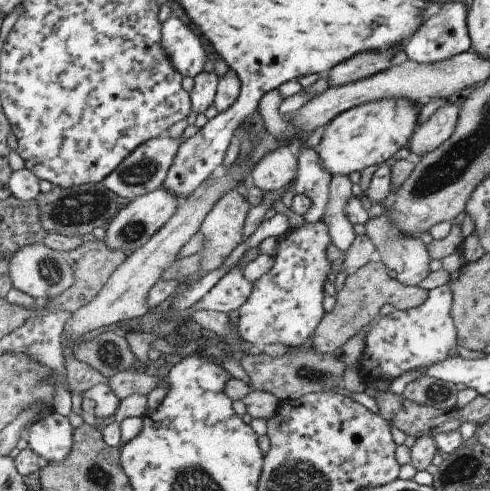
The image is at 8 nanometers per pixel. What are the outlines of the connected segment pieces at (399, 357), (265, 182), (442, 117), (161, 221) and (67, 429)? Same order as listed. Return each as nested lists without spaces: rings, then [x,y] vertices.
[[[450,284],[429,290],[424,304],[410,310],[398,310],[386,316],[379,316],[372,323],[372,330],[366,334],[366,348],[358,363],[358,374],[369,385],[368,380],[378,377],[380,380],[396,380],[408,370],[424,372],[432,366],[446,360],[449,352],[458,344],[457,330],[451,314],[453,301]]]
[[[280,146],[261,160],[253,172],[253,182],[264,193],[280,190],[298,178],[298,153],[292,146]]]
[[[446,104],[438,108],[429,120],[422,123],[411,134],[407,147],[413,158],[422,158],[428,152],[436,150],[447,138],[452,136],[459,117],[459,107],[456,104]]]
[[[166,186],[130,201],[129,205],[123,208],[106,228],[106,244],[112,250],[124,250],[131,257],[140,248],[144,248],[174,218],[178,204],[180,204],[180,198],[174,192],[166,190]]]
[[[53,411],[50,416],[31,424],[27,439],[45,463],[61,462],[74,448],[75,429],[68,416]]]

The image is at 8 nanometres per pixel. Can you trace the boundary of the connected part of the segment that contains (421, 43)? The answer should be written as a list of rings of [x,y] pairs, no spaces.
[[[459,1],[448,2],[440,6],[438,13],[426,18],[420,30],[404,46],[408,61],[432,64],[470,51],[471,40],[467,27],[468,8],[466,4]]]

